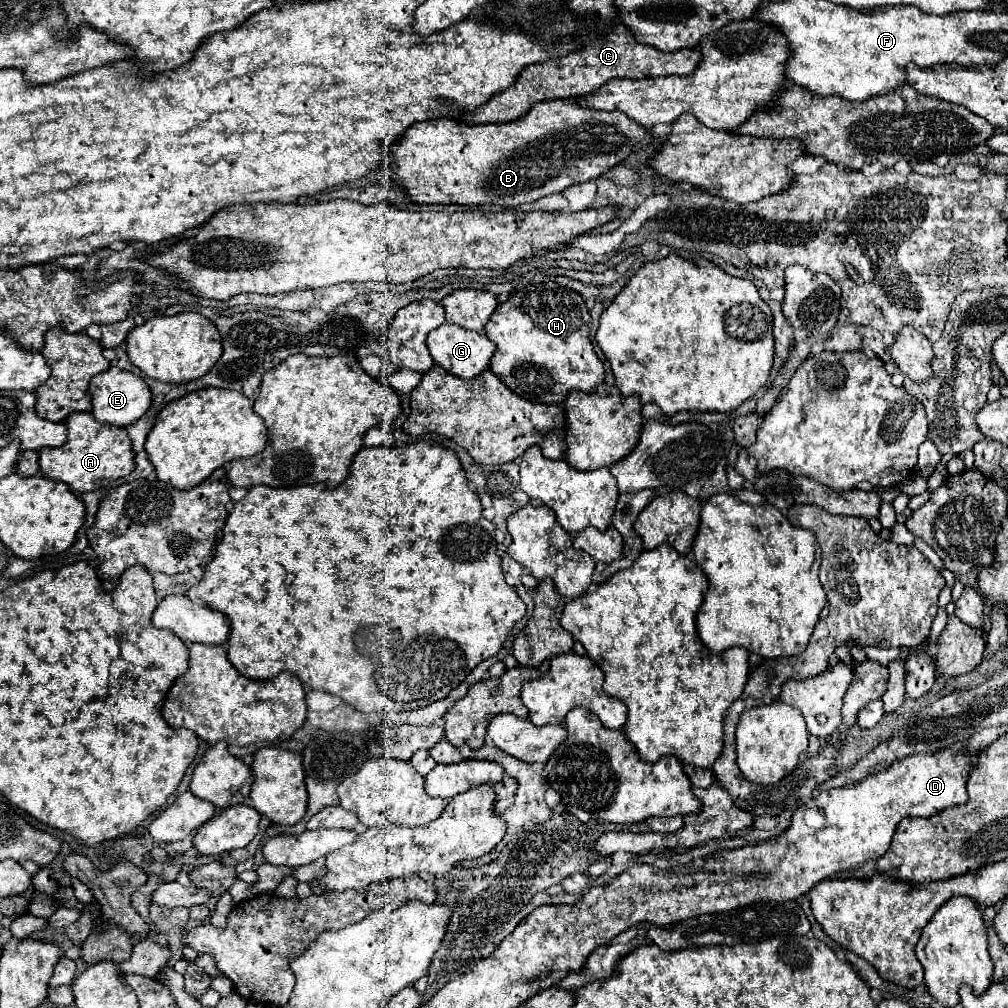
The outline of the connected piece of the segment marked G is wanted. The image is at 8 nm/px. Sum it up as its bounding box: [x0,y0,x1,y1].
[427,323,495,379]

